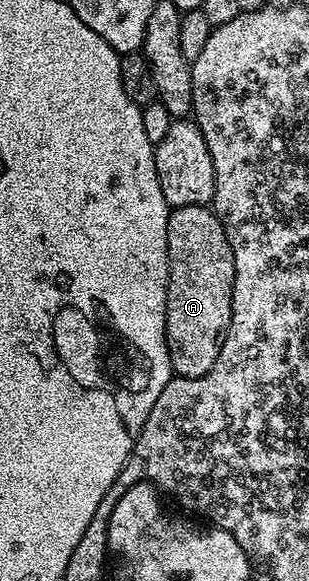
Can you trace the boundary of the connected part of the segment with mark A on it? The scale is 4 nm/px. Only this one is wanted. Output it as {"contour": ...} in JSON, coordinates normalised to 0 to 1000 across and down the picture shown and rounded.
{"contour":[[[673,353],[553,358],[540,368],[540,601],[557,642],[650,651],[689,637],[748,552],[761,446],[722,384]]]}

